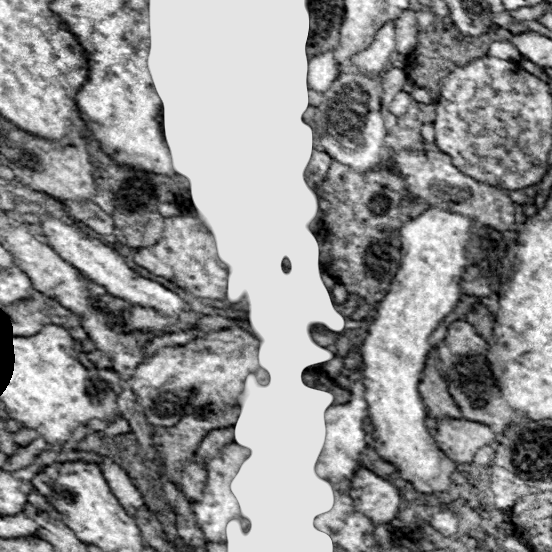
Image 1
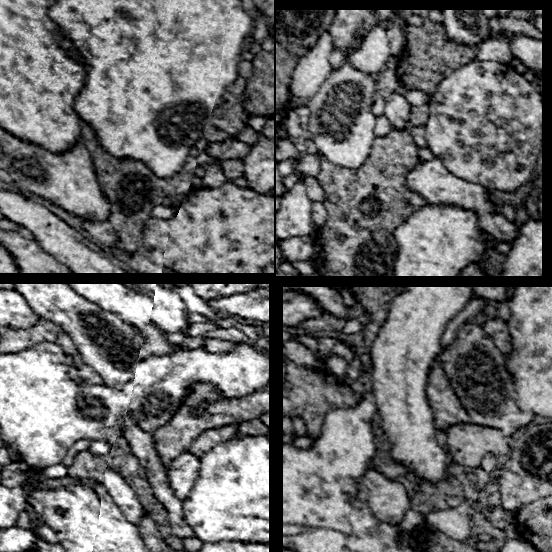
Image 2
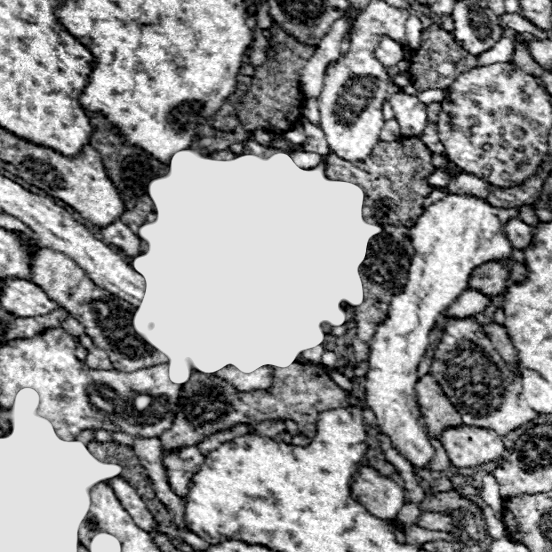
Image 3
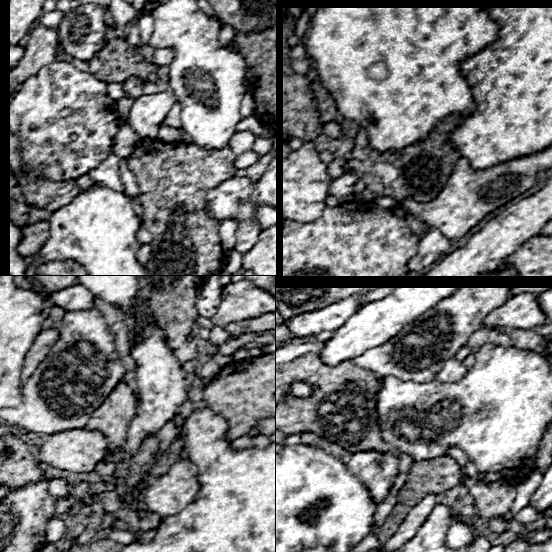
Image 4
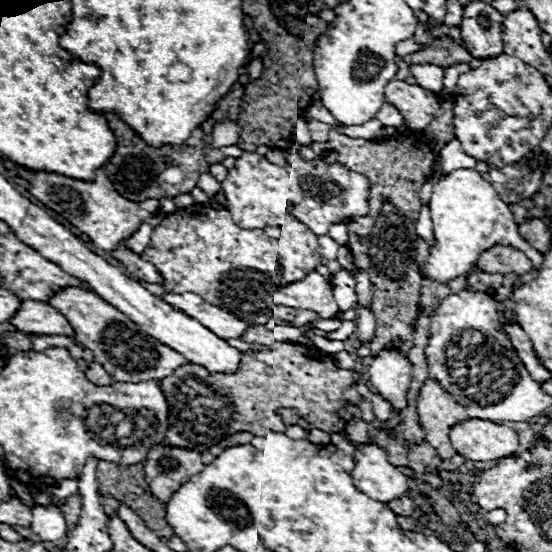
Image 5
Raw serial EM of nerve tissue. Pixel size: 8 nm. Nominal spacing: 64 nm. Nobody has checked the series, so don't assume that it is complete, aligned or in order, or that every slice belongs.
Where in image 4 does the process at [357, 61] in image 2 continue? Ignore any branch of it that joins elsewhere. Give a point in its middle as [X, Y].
[162, 56]

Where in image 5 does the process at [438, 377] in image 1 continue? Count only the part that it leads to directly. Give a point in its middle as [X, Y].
[438, 412]

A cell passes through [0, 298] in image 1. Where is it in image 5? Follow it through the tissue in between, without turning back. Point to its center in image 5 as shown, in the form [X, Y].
[34, 318]

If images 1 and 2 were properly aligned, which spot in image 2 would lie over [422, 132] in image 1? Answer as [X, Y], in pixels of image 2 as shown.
[413, 133]

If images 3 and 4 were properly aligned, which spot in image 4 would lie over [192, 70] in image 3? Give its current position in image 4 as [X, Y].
[366, 77]

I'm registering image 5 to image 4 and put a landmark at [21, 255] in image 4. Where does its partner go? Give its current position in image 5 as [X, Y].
[541, 244]

